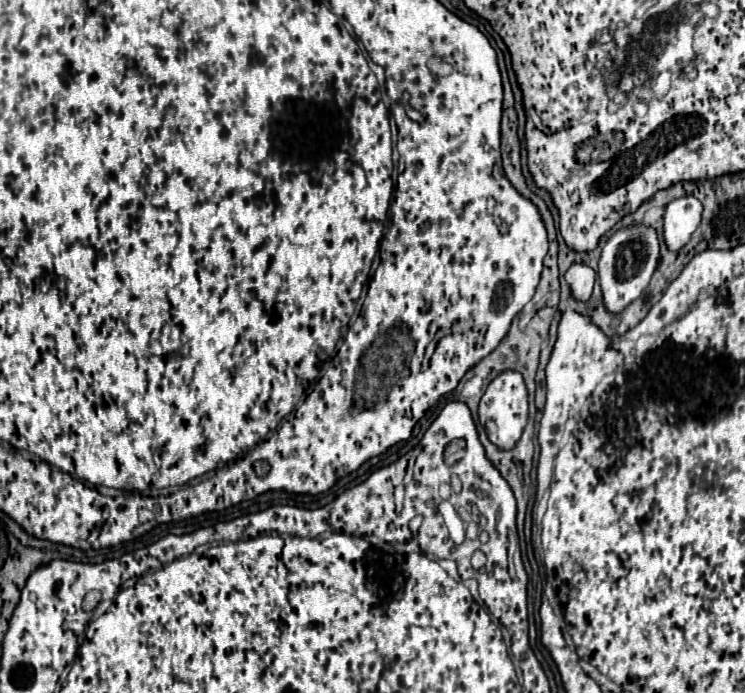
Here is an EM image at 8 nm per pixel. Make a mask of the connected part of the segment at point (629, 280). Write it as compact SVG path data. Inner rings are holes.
M644 224L616 230L614 236L606 242L606 246L602 248L602 258L598 262L598 280L602 288L604 306L610 314L620 314L630 302L634 302L644 292L656 270L658 252L660 244L656 232L654 228Z

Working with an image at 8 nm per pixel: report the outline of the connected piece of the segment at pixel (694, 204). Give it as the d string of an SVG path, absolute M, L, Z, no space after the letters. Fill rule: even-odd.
M684 196L678 200L672 200L666 206L664 214L664 242L668 250L678 252L684 248L694 230L700 224L700 214L702 214L702 204L694 196Z

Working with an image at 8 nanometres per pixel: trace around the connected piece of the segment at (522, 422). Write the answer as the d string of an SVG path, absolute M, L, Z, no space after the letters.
M508 370L508 372L502 372L500 376L496 376L488 384L488 388L480 400L478 420L484 426L490 442L494 442L494 446L498 446L500 450L512 450L518 444L518 440L528 424L528 392L526 392L522 374Z

